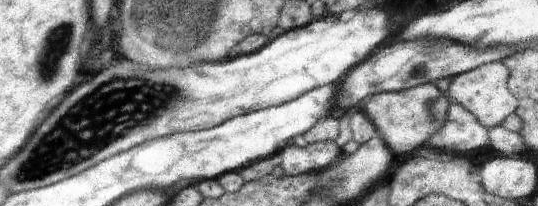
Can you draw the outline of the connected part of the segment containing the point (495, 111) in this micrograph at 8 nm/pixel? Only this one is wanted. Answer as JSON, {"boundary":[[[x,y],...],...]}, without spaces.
{"boundary":[[[502,61],[478,66],[453,77],[447,90],[451,100],[466,107],[483,126],[499,126],[509,114],[515,113],[518,97],[509,89],[510,70]]]}

